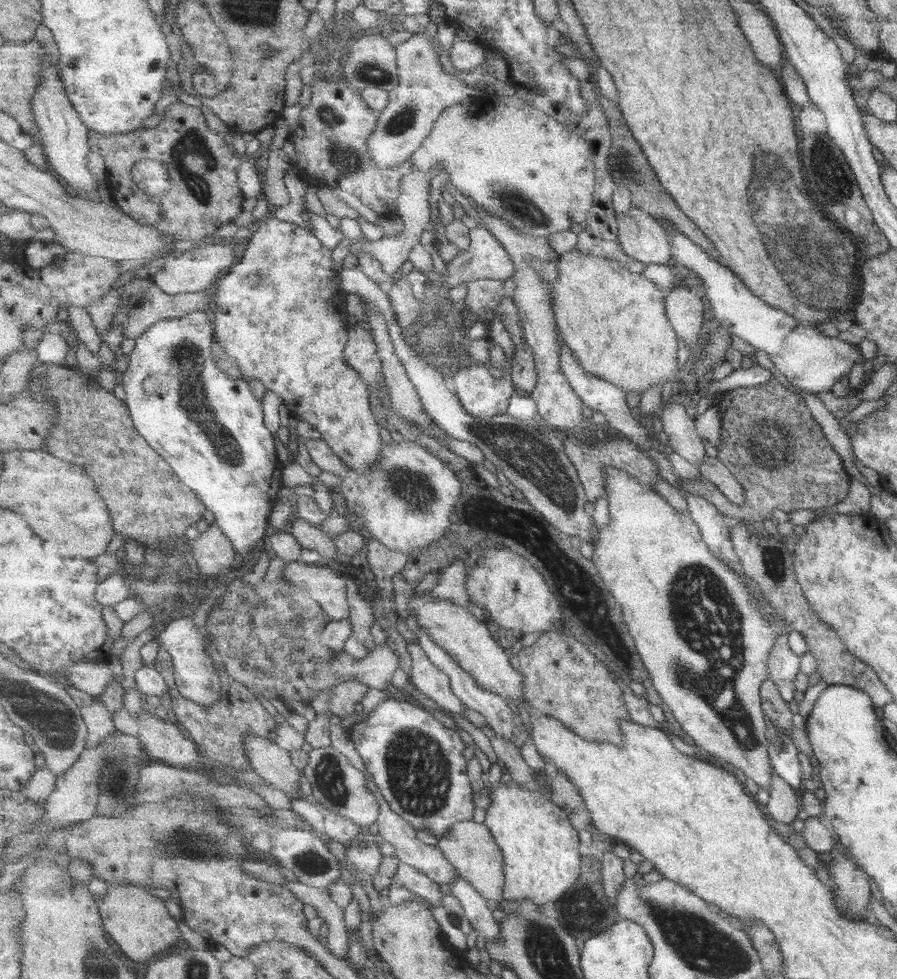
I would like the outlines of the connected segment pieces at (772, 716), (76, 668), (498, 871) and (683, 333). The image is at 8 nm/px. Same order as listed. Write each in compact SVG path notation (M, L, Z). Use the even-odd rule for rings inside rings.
M770 678L762 681L759 691L762 713L765 714L770 724L787 732L795 728L792 721L793 714L789 704L780 697L777 689L776 684Z
M81 662L66 669L70 684L95 698L102 697L117 674L101 662Z
M466 820L454 824L450 832L439 839L439 847L452 863L454 863L461 876L470 880L472 884L489 900L493 907L501 908L506 902L504 888L506 888L506 859L503 849L498 845L496 837L485 823Z
M683 281L667 293L667 312L682 342L692 348L700 341L704 318L708 316L705 299ZM699 340L699 341L698 341Z

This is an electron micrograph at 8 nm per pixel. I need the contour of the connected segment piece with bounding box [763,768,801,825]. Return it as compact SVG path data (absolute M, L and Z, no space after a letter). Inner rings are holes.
M773 768L770 786L770 799L763 810L778 822L792 824L801 809L800 793L784 781Z

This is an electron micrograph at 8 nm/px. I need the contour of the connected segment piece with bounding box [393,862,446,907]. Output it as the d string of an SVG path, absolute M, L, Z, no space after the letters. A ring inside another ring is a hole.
M400 862L399 870L393 878L398 879L398 882L415 894L415 897L423 898L431 902L433 906L444 907L446 893L442 889L442 885L415 866Z

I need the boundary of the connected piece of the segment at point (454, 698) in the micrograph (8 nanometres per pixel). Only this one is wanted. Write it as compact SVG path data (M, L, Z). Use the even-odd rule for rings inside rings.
M408 644L408 650L413 658L410 687L432 699L452 717L466 718L469 707L455 694L450 675L432 662L420 644Z

